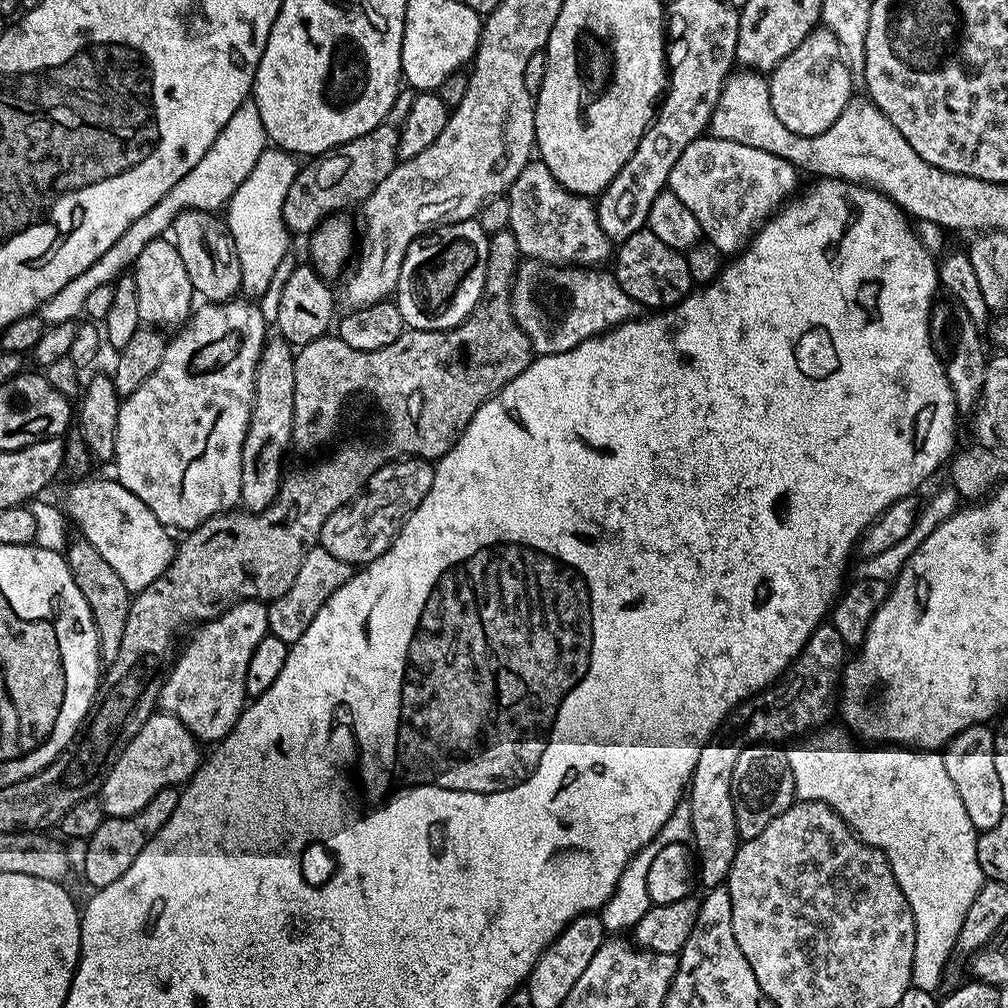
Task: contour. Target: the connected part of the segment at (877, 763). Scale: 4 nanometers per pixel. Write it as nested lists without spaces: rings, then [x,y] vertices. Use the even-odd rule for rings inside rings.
[[[797,743],[795,746],[797,748],[789,747],[787,749],[788,761],[790,762],[790,770],[794,773],[794,790],[796,791],[797,801],[801,800],[813,800],[814,802],[822,802],[826,806],[830,806],[836,811],[836,813],[841,816],[843,820],[846,821],[849,826],[852,827],[853,833],[859,836],[864,843],[869,844],[871,848],[876,848],[885,856],[890,862],[892,867],[892,873],[894,878],[898,882],[898,886],[902,890],[902,894],[906,894],[906,902],[910,902],[910,910],[914,914],[914,926],[916,927],[916,937],[914,938],[914,962],[912,963],[912,987],[918,990],[926,990],[927,992],[935,993],[937,991],[936,987],[942,984],[942,977],[944,975],[945,968],[948,967],[948,961],[953,955],[956,939],[958,934],[962,930],[962,918],[966,918],[966,910],[970,910],[970,902],[974,902],[974,894],[978,894],[978,890],[983,886],[985,878],[982,874],[982,866],[978,866],[978,846],[976,845],[976,837],[978,835],[975,826],[970,822],[970,814],[966,814],[966,806],[962,806],[962,797],[958,794],[958,789],[954,786],[954,782],[950,779],[950,774],[946,770],[946,762],[944,761],[943,755],[936,750],[921,750],[919,748],[910,748],[907,746],[860,746],[864,748],[855,748],[852,744],[800,744]]]

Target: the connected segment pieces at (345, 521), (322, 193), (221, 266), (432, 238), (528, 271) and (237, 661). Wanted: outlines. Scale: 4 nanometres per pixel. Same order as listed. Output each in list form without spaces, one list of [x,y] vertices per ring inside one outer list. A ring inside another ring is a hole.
[[[405,456],[398,460],[391,460],[389,464],[379,468],[370,477],[364,491],[351,504],[334,510],[334,514],[330,514],[330,518],[326,518],[320,531],[319,547],[330,550],[330,554],[334,554],[334,558],[342,558],[342,562],[353,566],[363,566],[369,564],[371,560],[378,559],[388,550],[393,538],[400,533],[404,519],[417,508],[422,502],[422,498],[426,498],[433,482],[433,461],[421,460],[419,456]]]
[[[401,90],[396,96],[394,106],[390,106],[390,114],[374,130],[354,138],[350,142],[340,144],[331,152],[319,157],[312,168],[301,167],[296,173],[294,182],[286,196],[284,203],[284,225],[289,233],[305,232],[311,234],[316,231],[322,221],[333,214],[343,213],[343,208],[363,205],[370,193],[394,170],[398,163],[398,142],[400,141],[400,127],[410,114],[410,104],[414,102],[416,92]]]
[[[191,208],[179,212],[172,219],[170,229],[178,254],[182,254],[182,266],[186,266],[186,274],[190,274],[193,293],[197,297],[204,296],[200,298],[208,302],[231,300],[241,291],[242,266],[238,262],[238,250],[227,223],[218,217],[216,212]]]
[[[473,218],[441,224],[419,236],[402,258],[394,302],[408,328],[450,330],[458,327],[484,297],[489,233]]]
[[[529,259],[516,269],[516,277],[512,279],[512,313],[526,338],[530,338],[533,353],[541,356],[562,354],[592,336],[600,336],[641,315],[641,304],[618,286],[615,275],[611,271],[600,271],[604,270],[596,266],[561,266]]]
[[[240,600],[237,604],[233,604],[218,618],[213,620],[205,620],[203,624],[191,629],[192,637],[188,641],[183,641],[182,647],[179,649],[178,655],[175,657],[174,663],[167,669],[164,685],[160,691],[159,711],[168,712],[174,718],[178,718],[178,722],[182,722],[182,726],[186,726],[196,737],[197,741],[212,740],[211,742],[219,742],[224,739],[226,734],[230,734],[232,727],[238,722],[241,712],[246,707],[246,666],[250,666],[250,657],[254,655],[254,649],[258,647],[258,642],[262,642],[264,636],[269,635],[268,630],[268,604],[262,600]]]

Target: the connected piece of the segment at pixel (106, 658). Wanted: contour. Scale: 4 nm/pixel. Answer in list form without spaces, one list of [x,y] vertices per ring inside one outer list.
[[[73,539],[66,549],[66,559],[78,590],[82,590],[82,598],[86,598],[90,606],[90,614],[98,630],[100,659],[105,665],[112,664],[114,658],[118,658],[118,650],[122,646],[122,633],[126,631],[126,614],[132,605],[130,593],[126,590],[126,586],[122,586],[122,578],[114,574],[114,570],[98,554],[98,550],[90,546],[88,540]]]

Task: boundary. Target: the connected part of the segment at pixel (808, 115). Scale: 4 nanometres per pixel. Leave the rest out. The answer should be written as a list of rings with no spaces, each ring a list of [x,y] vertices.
[[[817,26],[772,69],[768,76],[770,106],[774,106],[774,114],[778,114],[778,122],[782,122],[786,130],[803,136],[822,134],[822,130],[834,126],[838,114],[842,114],[848,101],[853,99],[852,75],[853,69],[838,38],[827,28]]]

